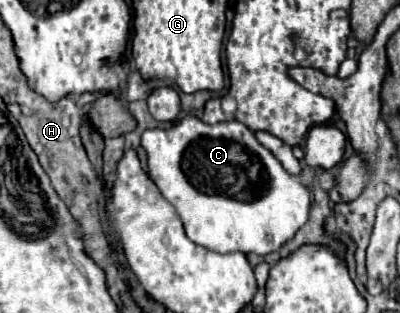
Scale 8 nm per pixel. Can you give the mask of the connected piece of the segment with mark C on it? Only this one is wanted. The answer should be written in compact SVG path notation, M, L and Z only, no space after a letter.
M185 116L177 124L145 130L141 136L141 146L147 152L149 178L175 206L185 226L185 234L199 246L221 254L243 252L267 256L277 252L307 222L311 206L309 190L299 182L297 176L291 176L279 164L279 160L267 152L267 148L259 144L255 134L245 124L237 120L211 126L197 116Z

